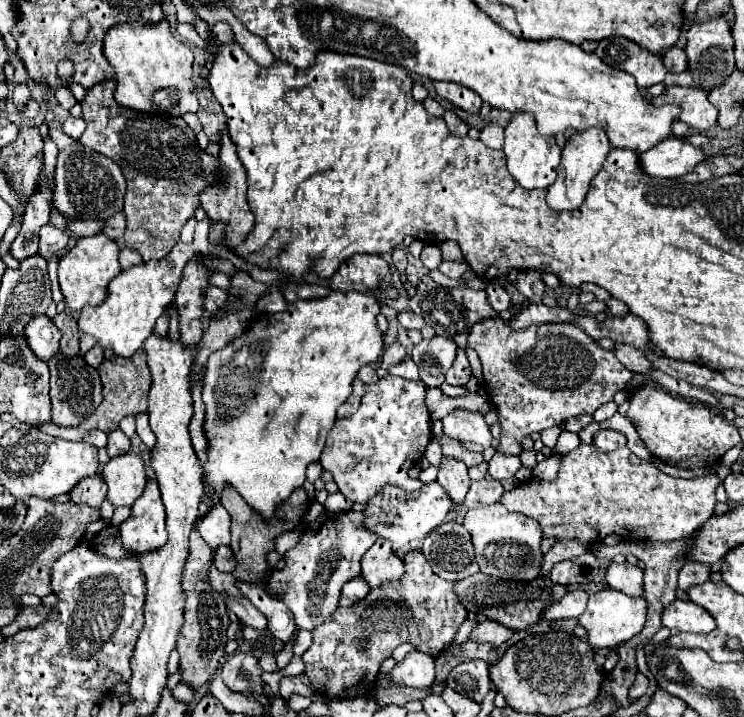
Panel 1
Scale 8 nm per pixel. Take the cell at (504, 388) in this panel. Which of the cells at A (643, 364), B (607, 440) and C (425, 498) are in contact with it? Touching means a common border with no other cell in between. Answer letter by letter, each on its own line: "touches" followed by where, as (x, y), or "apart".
A: touches (621, 363)
B: apart
C: apart

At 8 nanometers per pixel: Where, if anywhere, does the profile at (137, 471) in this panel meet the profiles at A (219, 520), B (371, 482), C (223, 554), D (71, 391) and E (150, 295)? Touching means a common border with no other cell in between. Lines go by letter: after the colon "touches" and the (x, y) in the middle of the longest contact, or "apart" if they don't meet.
A: apart
B: apart
C: apart
D: apart
E: apart

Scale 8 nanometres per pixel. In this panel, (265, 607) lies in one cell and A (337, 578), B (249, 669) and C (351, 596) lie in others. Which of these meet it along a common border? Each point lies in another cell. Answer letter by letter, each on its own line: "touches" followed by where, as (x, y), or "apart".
A: touches (284, 605)
B: apart
C: apart

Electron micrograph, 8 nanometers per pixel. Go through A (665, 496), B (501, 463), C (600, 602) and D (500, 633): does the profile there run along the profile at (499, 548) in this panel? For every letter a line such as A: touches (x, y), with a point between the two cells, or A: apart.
A: touches (536, 521)
B: apart
C: apart
D: apart

